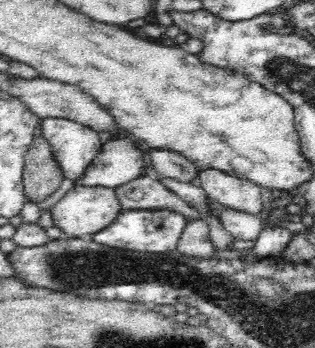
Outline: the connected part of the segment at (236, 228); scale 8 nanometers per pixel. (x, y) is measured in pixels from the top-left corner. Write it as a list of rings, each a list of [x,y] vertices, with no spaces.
[[[221,208],[217,218],[227,234],[242,240],[255,240],[264,228],[259,215],[239,209]]]

